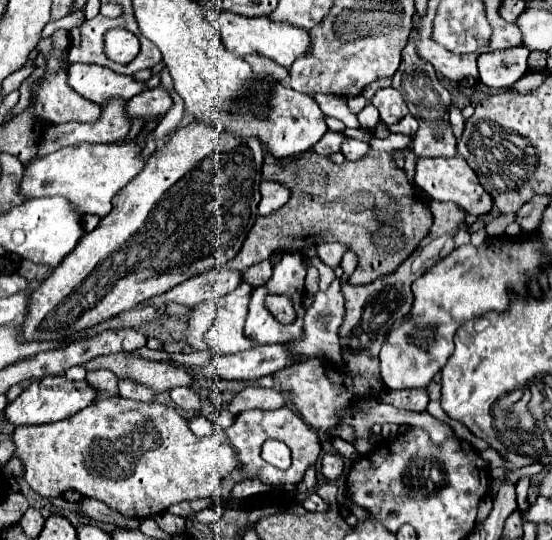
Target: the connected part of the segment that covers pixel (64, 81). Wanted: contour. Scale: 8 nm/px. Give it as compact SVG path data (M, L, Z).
M68 52L60 56L60 70L48 76L42 76L32 86L32 104L34 116L44 118L52 124L60 122L94 122L100 114L100 106L80 96L68 86Z

